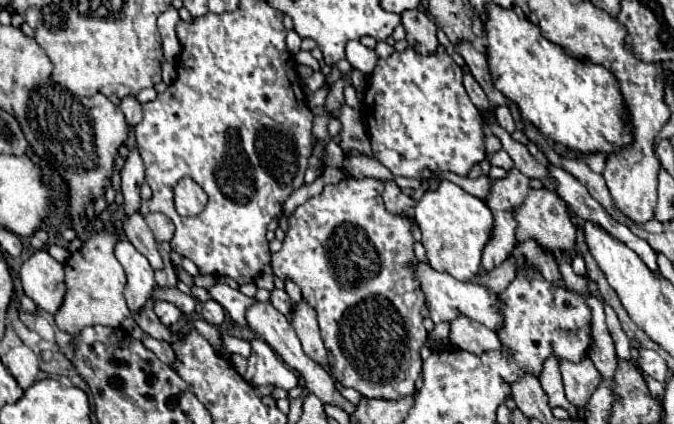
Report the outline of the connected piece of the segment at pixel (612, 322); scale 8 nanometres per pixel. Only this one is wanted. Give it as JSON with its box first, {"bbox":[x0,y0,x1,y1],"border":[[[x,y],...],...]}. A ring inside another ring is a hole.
{"bbox":[604,303,630,361],"border":[[[604,303],[604,311],[606,311],[606,323],[608,323],[608,329],[610,329],[610,335],[612,335],[614,345],[616,345],[616,353],[622,361],[628,361],[630,359],[630,341],[628,341],[626,333],[622,331],[614,309]]]}

